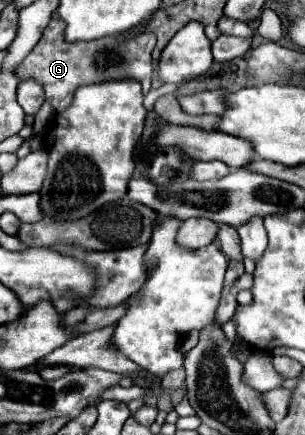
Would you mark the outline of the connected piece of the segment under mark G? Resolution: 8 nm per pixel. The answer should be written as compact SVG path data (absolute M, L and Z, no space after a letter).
M51 20L47 30L43 32L37 48L21 62L17 68L17 78L35 78L43 84L47 102L55 108L55 112L63 112L73 100L73 94L79 86L85 84L97 84L105 80L119 80L119 78L135 78L141 82L143 92L147 94L151 90L153 80L153 48L157 40L153 32L133 36L127 42L121 42L117 36L105 36L99 40L89 42L65 42L63 38L63 22Z

